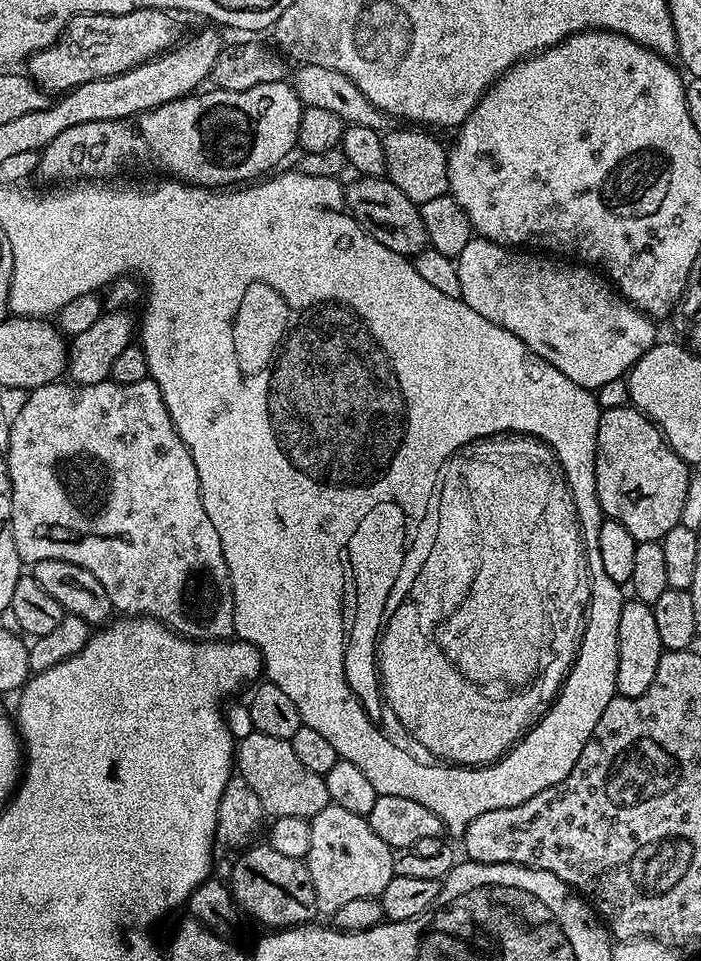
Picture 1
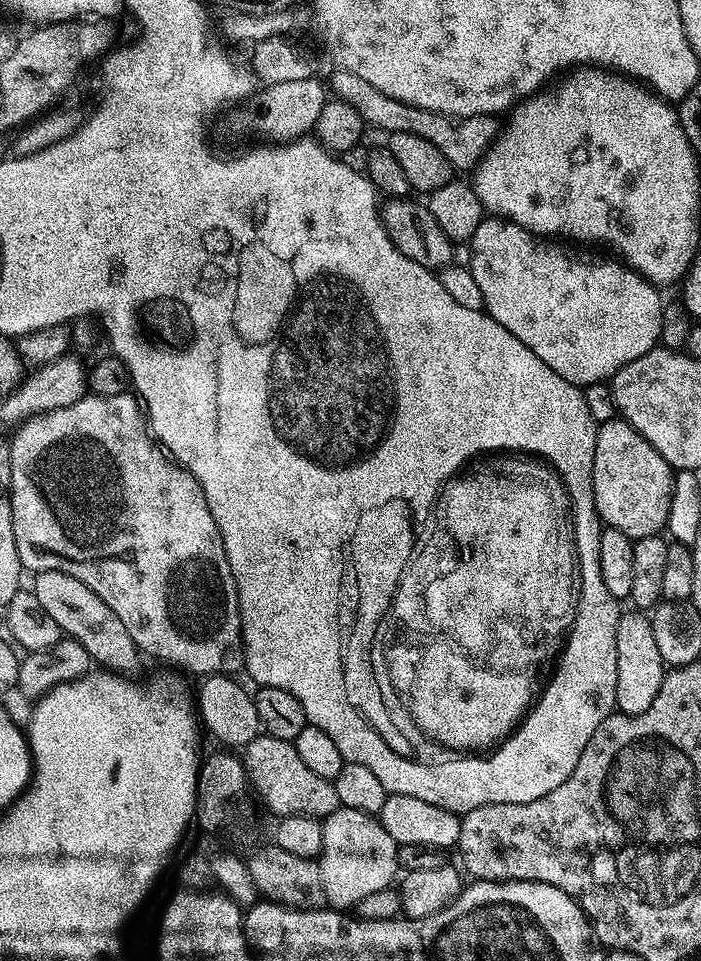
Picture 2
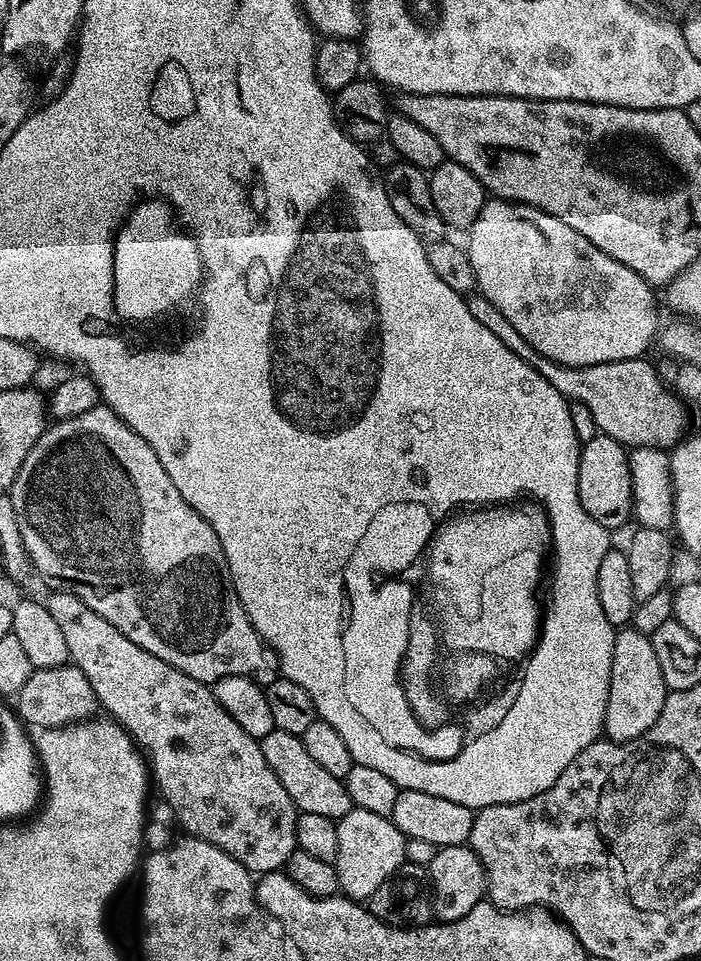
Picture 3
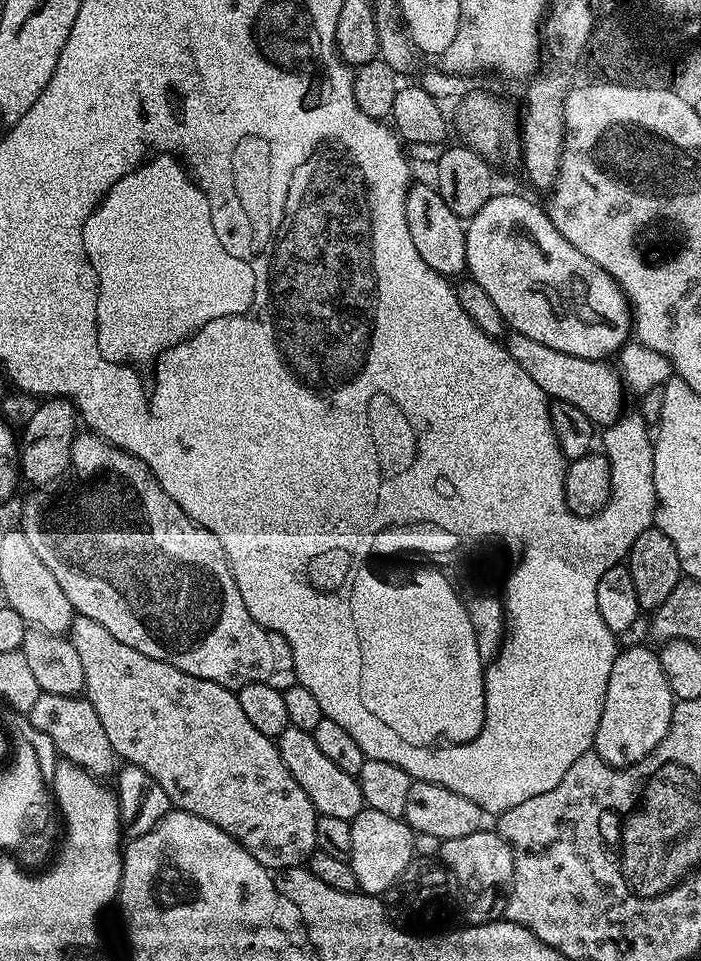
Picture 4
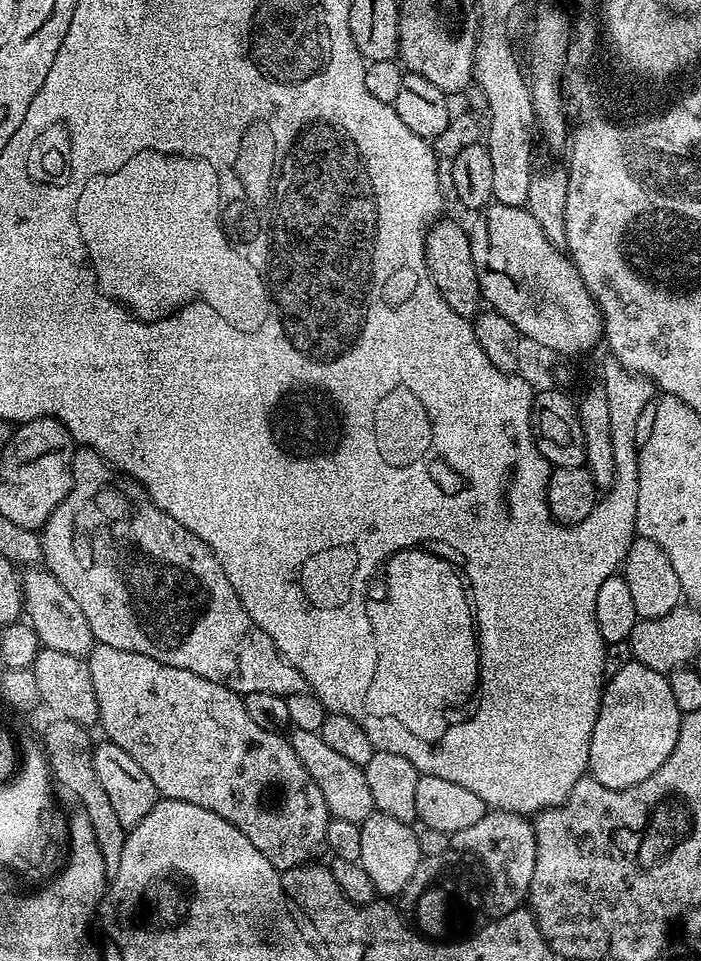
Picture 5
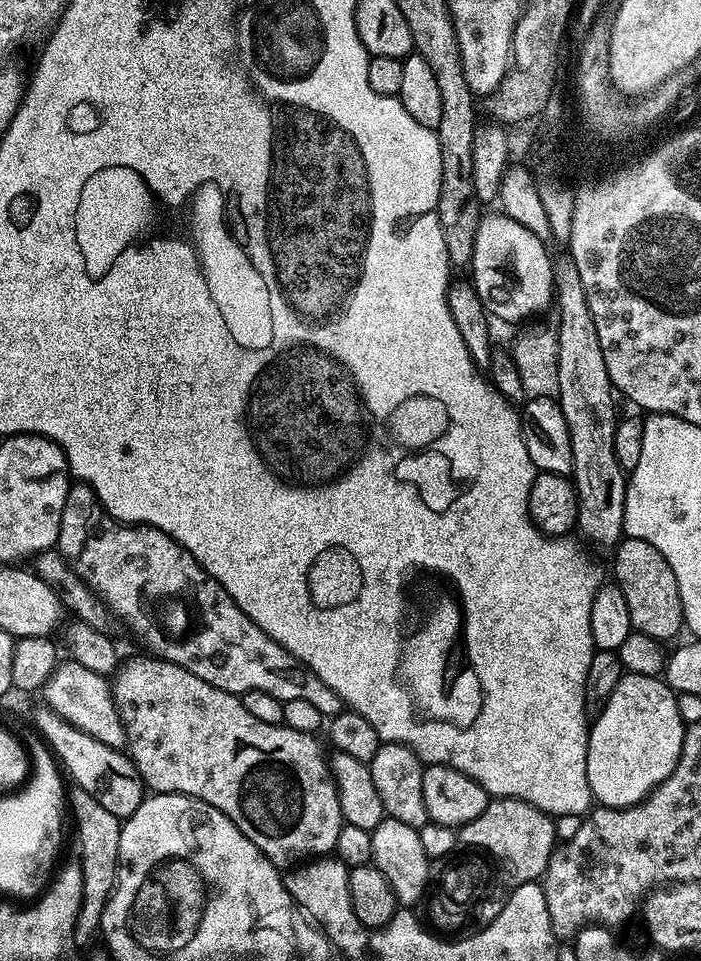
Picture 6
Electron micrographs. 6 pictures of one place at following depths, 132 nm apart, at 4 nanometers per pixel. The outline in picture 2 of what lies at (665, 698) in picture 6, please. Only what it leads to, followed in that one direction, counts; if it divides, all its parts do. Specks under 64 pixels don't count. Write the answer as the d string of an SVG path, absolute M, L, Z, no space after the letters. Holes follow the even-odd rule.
M625 611L618 622L616 645L618 646L618 686L616 687L616 708L626 716L637 716L642 710L650 710L650 702L662 686L666 665L654 639L654 626L643 611Z

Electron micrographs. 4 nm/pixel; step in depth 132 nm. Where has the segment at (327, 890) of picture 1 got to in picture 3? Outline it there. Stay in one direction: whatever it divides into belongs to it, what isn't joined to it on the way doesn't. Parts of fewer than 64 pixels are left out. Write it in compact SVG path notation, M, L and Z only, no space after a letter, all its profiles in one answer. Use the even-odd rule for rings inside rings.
M353 806L347 814L336 821L338 830L338 854L335 858L340 892L349 900L367 902L370 894L382 886L382 882L393 879L405 867L404 846L406 838L394 826L391 819L370 810Z

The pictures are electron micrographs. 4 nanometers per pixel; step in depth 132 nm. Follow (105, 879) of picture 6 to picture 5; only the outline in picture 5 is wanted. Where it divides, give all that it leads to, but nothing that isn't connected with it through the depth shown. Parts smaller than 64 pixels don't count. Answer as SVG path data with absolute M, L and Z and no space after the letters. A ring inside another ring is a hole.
M53 719L53 724L42 735L42 747L48 758L48 766L54 777L55 783L60 784L78 800L82 807L82 815L90 818L90 826L94 826L94 834L98 838L98 846L102 850L102 862L104 869L110 874L118 870L118 862L122 862L122 846L126 829L118 822L114 809L110 806L110 800L106 796L106 790L102 788L92 764L94 741L88 737L89 729L85 725L65 720Z

